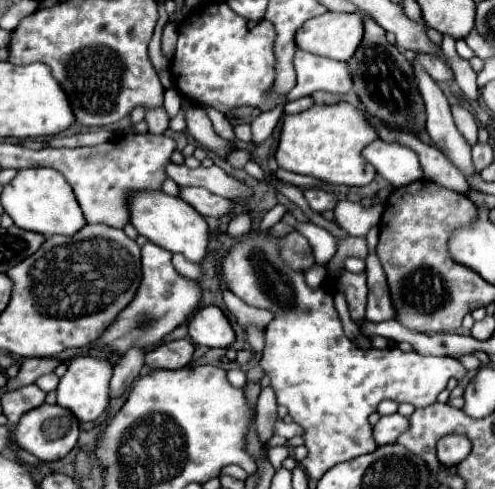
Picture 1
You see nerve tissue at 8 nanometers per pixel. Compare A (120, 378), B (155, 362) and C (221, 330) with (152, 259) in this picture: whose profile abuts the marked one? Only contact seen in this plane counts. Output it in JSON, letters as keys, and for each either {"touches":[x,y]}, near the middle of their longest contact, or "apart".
{"A":{"touches":[130,349]},"B":{"touches":[155,345]},"C":{"touches":[192,314]}}

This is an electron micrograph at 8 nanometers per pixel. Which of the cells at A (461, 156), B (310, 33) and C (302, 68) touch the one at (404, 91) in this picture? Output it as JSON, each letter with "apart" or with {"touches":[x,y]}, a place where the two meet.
{"A":{"touches":[420,94]},"B":{"touches":[361,39]},"C":{"touches":[351,75]}}

